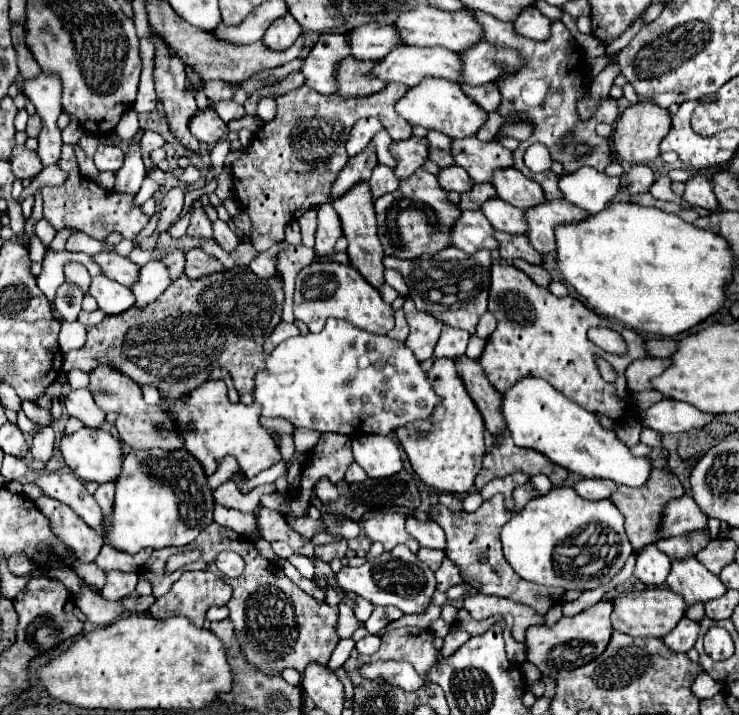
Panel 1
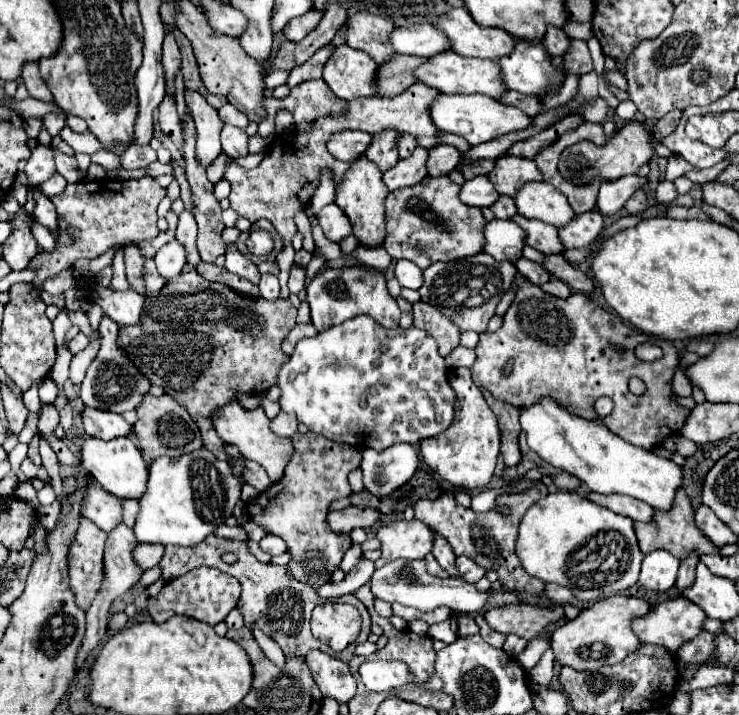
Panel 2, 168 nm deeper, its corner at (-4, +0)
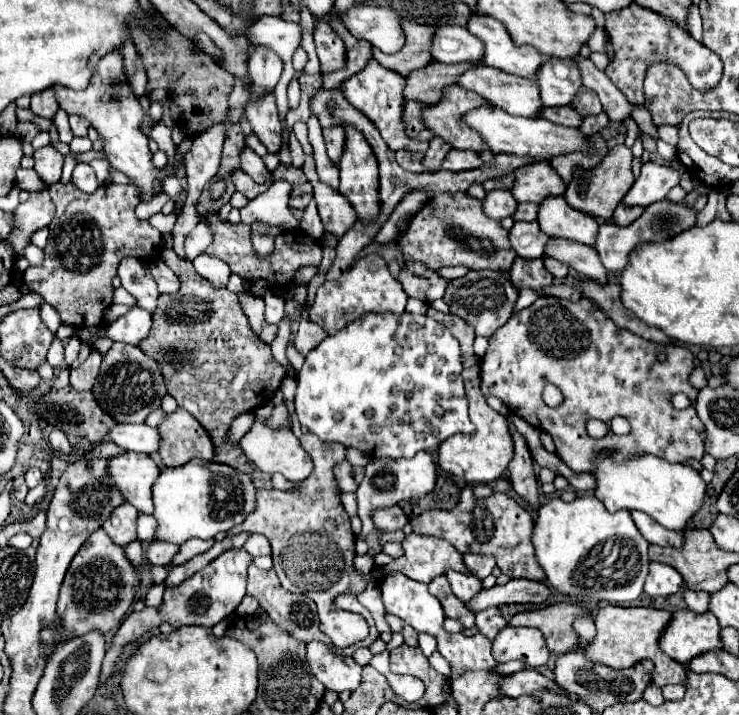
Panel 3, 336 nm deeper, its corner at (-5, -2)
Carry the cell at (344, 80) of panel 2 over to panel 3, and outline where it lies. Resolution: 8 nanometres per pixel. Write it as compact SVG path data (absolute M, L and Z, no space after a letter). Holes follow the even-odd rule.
M373 59L373 61L369 61L369 65L361 73L357 73L351 79L343 81L341 89L343 89L343 95L347 97L347 101L355 109L359 109L378 128L391 151L407 149L407 151L413 151L414 153L425 153L428 150L429 143L409 139L407 133L403 133L403 105L405 105L405 97L403 97L405 77L403 75L379 65Z

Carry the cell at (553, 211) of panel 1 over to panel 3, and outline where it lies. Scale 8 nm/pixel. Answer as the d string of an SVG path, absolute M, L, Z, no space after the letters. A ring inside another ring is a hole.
M669 199L657 201L653 205L649 205L643 215L633 221L629 227L619 227L615 223L601 223L599 225L599 233L597 233L597 243L595 249L603 261L603 265L607 267L607 271L615 271L621 273L627 267L627 257L629 253L641 245L641 243L659 243L659 241L667 241L671 237L677 237L679 233L695 227L697 223L697 213L687 207L685 203L673 203Z

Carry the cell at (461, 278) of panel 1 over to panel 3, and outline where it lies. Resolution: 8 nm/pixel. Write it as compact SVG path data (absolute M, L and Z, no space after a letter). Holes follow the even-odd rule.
M483 269L483 271L469 271L465 277L453 279L449 283L443 299L445 299L445 303L449 303L453 315L463 317L471 327L475 327L477 335L491 337L513 315L517 297L519 297L519 291L511 285L507 273Z

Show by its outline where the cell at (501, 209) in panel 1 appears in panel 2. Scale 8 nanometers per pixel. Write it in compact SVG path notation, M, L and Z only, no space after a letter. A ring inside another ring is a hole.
M514 215L512 217L514 223L518 223L524 233L526 233L526 243L538 251L544 253L562 253L562 243L558 239L558 233L552 225L546 225L538 219L526 219L522 215Z

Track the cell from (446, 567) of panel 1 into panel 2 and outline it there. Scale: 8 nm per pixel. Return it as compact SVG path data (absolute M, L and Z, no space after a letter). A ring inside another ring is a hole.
M456 557L456 571L460 579L466 579L466 583L476 583L478 579L482 579L486 575L486 571L482 567L478 567L474 561L466 559L466 557Z

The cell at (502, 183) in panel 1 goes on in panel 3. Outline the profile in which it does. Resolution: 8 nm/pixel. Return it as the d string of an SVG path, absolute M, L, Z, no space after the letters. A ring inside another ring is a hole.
M547 197L539 205L539 225L549 237L559 237L583 245L595 245L599 223L571 207L563 197Z

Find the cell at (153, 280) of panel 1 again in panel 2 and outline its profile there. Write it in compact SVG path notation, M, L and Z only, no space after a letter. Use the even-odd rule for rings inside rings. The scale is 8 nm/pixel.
M172 239L168 245L164 245L164 247L156 253L154 261L156 261L158 273L160 273L164 279L170 281L170 279L174 279L176 275L180 275L182 267L186 265L186 251L184 251L184 247L182 247L176 239Z

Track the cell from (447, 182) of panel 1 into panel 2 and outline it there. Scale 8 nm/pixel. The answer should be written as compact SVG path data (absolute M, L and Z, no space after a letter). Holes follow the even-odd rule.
M478 175L470 181L464 181L464 185L460 187L460 199L466 205L490 207L498 199L498 191L494 189L494 185L484 175Z

